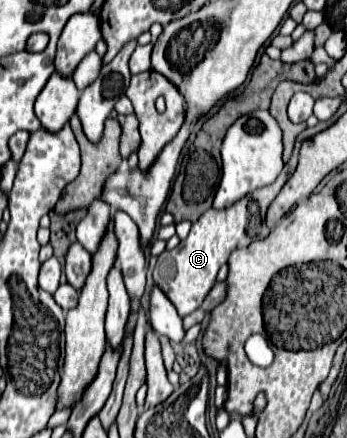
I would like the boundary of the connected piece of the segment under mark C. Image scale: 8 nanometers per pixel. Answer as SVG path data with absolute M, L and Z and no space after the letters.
M294 150L290 162L284 166L284 170L280 172L280 176L276 178L274 184L254 190L252 194L238 200L234 206L230 206L226 210L214 210L214 208L206 210L206 214L202 214L192 224L192 230L190 230L188 238L180 242L180 248L166 250L164 254L158 256L158 264L154 268L154 284L160 286L160 290L168 296L168 300L174 302L178 316L184 318L202 306L204 298L208 296L208 292L216 284L216 276L218 276L220 266L226 264L232 250L238 248L244 242L244 238L248 238L246 226L250 222L264 222L268 206L278 196L282 186L288 182L288 178L296 170L296 166L298 166L298 150Z

